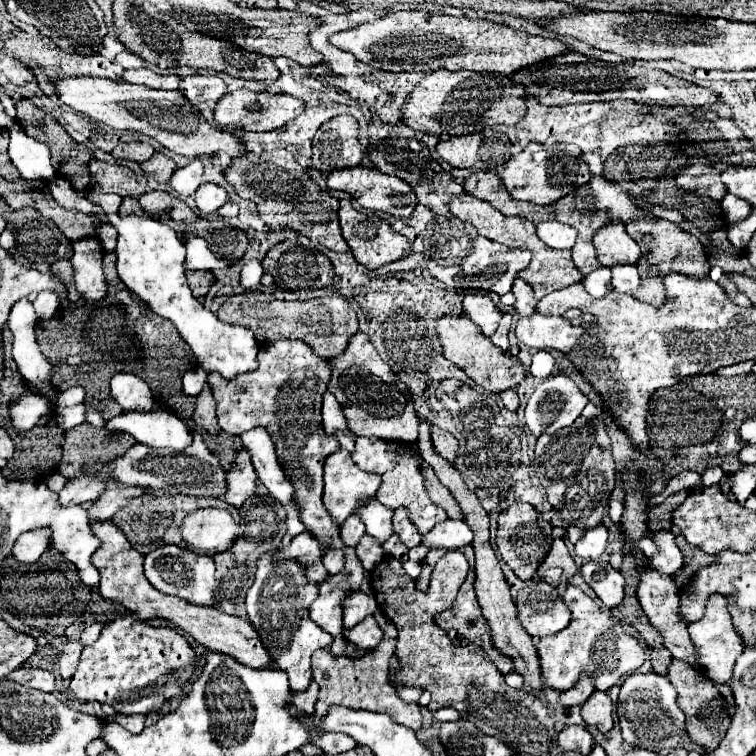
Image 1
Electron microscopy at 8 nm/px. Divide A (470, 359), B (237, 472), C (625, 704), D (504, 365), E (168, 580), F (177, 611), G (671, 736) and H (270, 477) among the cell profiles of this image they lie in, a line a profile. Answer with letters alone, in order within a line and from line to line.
A D
B
C G
E
F
H

